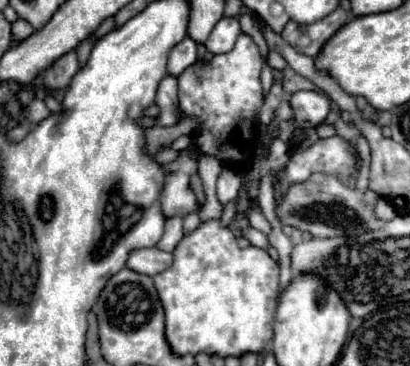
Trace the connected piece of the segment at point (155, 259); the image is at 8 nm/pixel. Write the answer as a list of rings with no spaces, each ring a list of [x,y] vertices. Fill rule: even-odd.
[[[150,247],[150,249],[138,249],[132,251],[130,259],[128,259],[128,267],[136,273],[142,275],[158,275],[162,271],[166,271],[166,267],[170,267],[170,263],[174,261],[174,255],[168,251],[162,251],[158,247]]]

